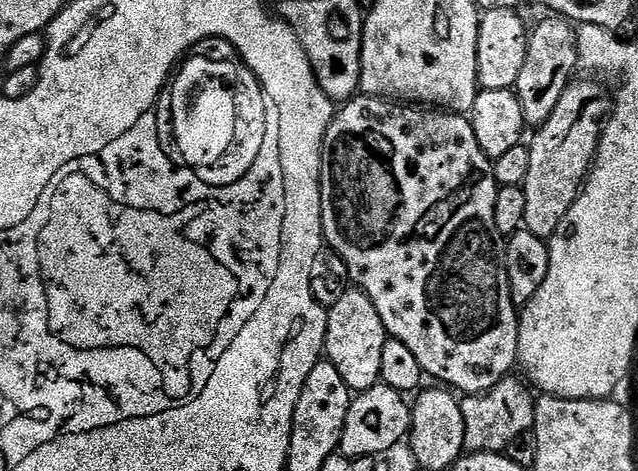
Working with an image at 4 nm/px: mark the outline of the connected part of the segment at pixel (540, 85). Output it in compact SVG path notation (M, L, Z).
M546 16L538 27L531 29L526 44L524 68L520 68L520 80L516 93L520 100L520 108L524 112L527 127L537 128L552 116L552 108L560 104L560 96L564 96L567 86L575 77L574 69L579 69L578 35L575 27L561 16Z

